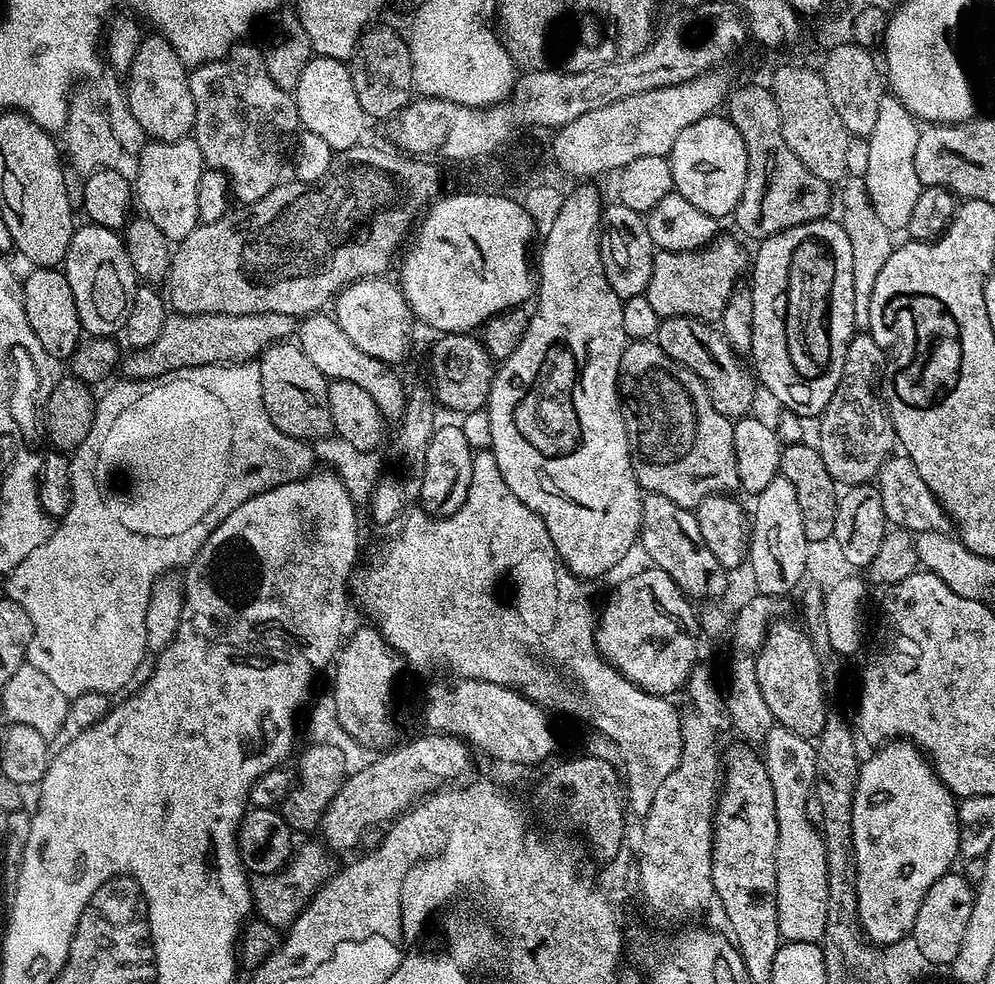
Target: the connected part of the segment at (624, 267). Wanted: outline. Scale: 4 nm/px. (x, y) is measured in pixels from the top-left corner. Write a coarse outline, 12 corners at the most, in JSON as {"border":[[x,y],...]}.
{"border":[[619,202],[600,214],[606,282],[626,301],[647,293],[648,221]]}

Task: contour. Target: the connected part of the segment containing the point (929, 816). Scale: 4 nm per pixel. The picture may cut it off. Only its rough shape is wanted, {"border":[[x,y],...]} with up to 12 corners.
{"border":[[907,740],[860,765],[863,935],[907,937],[961,855],[958,800]]}

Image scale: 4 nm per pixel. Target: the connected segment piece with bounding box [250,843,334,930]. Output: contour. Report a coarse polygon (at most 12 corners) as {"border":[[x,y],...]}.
{"border":[[319,843],[299,845],[250,887],[259,919],[291,928],[334,871]]}

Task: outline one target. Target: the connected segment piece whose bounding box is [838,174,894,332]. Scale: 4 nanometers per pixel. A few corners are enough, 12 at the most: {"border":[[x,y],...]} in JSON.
{"border":[[849,175],[838,216],[853,251],[855,326],[869,328],[893,235],[865,179]]}

